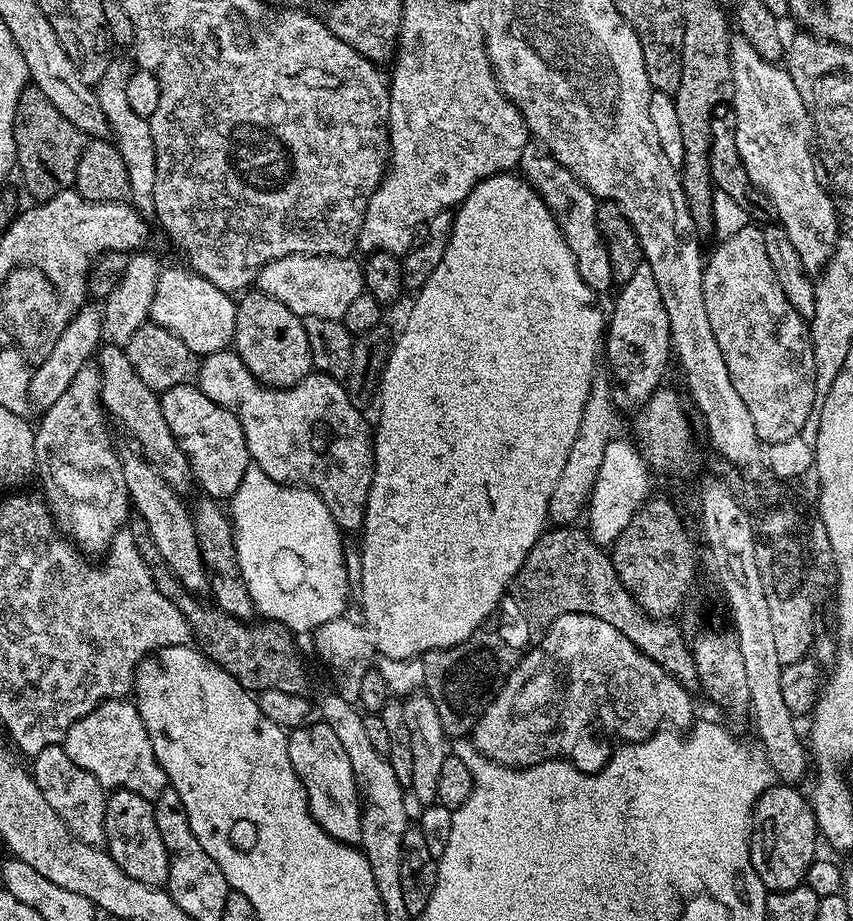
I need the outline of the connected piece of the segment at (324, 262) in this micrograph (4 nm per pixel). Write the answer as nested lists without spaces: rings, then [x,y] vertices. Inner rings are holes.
[[[287,256],[270,262],[260,271],[259,291],[278,298],[293,314],[301,318],[330,318],[343,321],[350,302],[364,291],[364,269],[347,256]]]

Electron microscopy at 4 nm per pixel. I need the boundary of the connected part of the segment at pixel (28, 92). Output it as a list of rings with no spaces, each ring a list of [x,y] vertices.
[[[34,86],[22,90],[18,98],[18,110],[14,110],[14,146],[18,172],[24,175],[24,184],[33,196],[33,201],[43,202],[54,198],[60,192],[69,191],[76,183],[78,174],[78,158],[82,158],[82,150],[86,143],[83,132],[65,118]]]

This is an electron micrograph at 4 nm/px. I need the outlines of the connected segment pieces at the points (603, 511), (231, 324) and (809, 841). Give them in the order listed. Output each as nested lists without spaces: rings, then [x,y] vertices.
[[[612,439],[606,446],[606,455],[602,457],[602,466],[598,466],[598,478],[594,482],[591,496],[588,497],[586,520],[587,531],[592,533],[592,543],[601,546],[611,545],[630,526],[634,514],[644,505],[652,491],[650,465],[644,453],[631,439]]]
[[[165,267],[158,278],[158,290],[154,290],[150,320],[182,338],[193,357],[203,358],[225,351],[235,341],[236,306],[237,301],[229,293],[187,267]]]
[[[773,783],[758,798],[758,802],[752,811],[752,845],[750,846],[750,862],[754,866],[754,870],[758,874],[758,878],[762,878],[765,889],[768,892],[781,892],[782,890],[794,890],[801,887],[806,878],[806,870],[810,870],[810,866],[818,859],[816,852],[816,840],[818,844],[818,833],[816,830],[816,811],[812,809],[809,797],[800,793],[799,787]]]

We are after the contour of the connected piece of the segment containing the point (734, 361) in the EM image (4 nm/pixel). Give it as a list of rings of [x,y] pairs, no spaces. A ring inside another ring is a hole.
[[[750,222],[742,230],[738,230],[738,234],[719,241],[715,246],[717,248],[713,250],[712,256],[710,252],[704,265],[704,281],[702,282],[702,290],[706,298],[706,318],[710,318],[710,330],[714,330],[714,338],[718,340],[718,350],[722,350],[722,358],[726,360],[726,370],[730,370],[730,382],[734,382],[734,390],[738,390],[742,402],[746,402],[746,410],[750,410],[750,418],[754,418],[754,430],[758,434],[758,438],[765,445],[786,442],[786,438],[800,435],[802,426],[806,426],[806,418],[810,418],[814,414],[814,409],[818,404],[812,333],[809,325],[798,314],[798,310],[794,310],[790,306],[786,294],[782,294],[782,286],[778,286],[778,278],[774,278],[774,266],[770,266],[770,254],[766,254],[766,238],[763,227]]]

